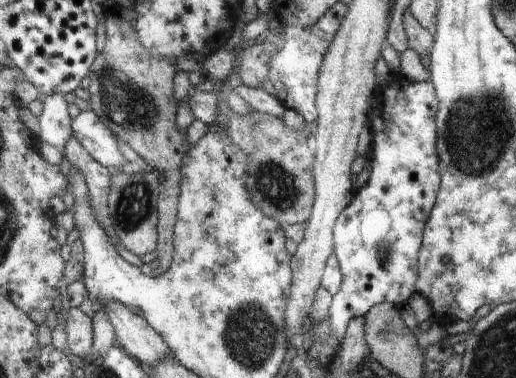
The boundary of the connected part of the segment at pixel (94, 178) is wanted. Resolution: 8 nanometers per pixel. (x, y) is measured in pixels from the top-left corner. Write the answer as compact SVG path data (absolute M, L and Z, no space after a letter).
M74 135L70 136L70 139L66 142L63 152L71 165L77 168L86 179L92 197L90 201L92 209L94 209L99 223L106 228L107 235L113 236L111 241L118 249L118 239L116 239L115 231L110 227L107 212L107 197L111 188L111 175L108 173L108 168L100 165L83 148L83 145Z

